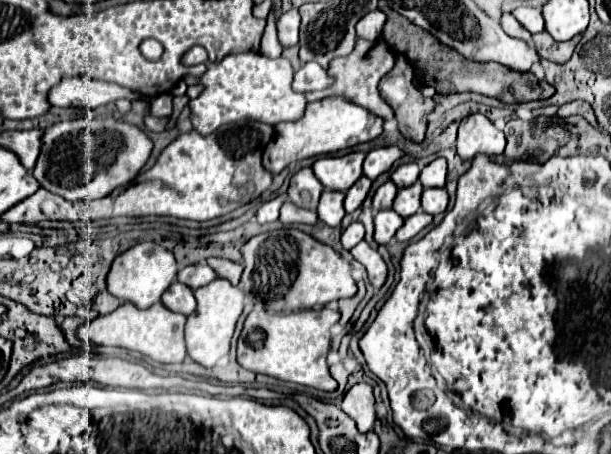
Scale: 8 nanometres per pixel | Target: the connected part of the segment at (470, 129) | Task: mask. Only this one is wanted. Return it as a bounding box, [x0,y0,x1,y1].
[457,114,505,160]

